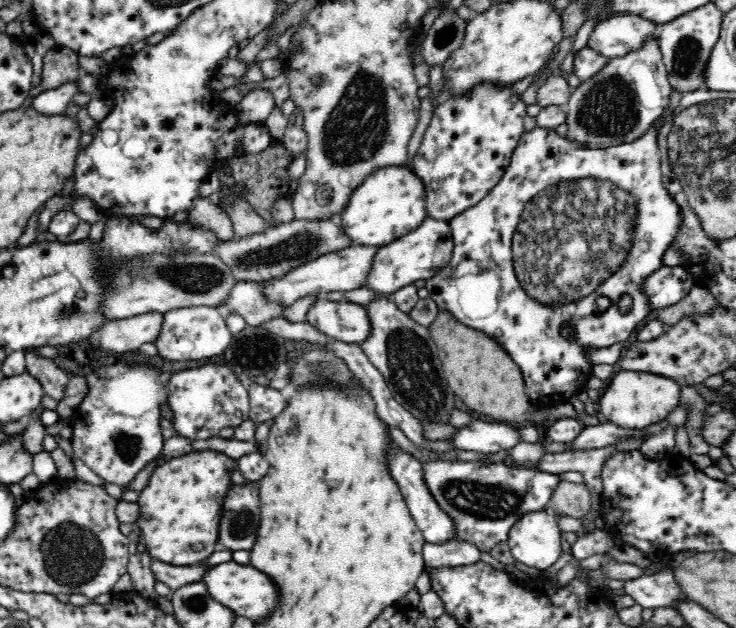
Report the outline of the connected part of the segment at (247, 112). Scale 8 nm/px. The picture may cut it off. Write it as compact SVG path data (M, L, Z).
M258 88L251 91L238 105L237 122L246 127L250 124L263 123L276 107L270 91Z

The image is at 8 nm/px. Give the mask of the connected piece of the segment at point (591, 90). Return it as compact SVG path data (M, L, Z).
M652 38L642 48L628 52L626 56L609 58L608 65L601 72L572 90L568 103L562 105L567 113L565 123L569 129L566 138L594 149L612 148L639 140L667 112L672 91L658 38Z

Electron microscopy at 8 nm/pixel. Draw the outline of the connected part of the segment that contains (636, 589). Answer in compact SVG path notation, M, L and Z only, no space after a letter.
M658 570L655 574L628 580L624 584L625 594L645 608L675 608L676 600L688 599L674 578L674 570Z

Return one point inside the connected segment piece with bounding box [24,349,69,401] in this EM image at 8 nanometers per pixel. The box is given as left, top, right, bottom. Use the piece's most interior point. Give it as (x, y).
(53, 379)

